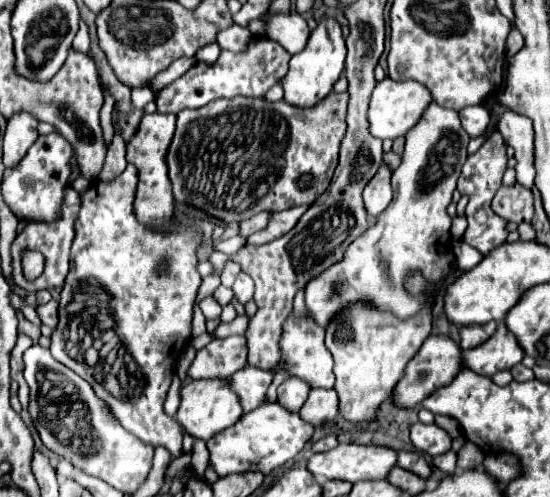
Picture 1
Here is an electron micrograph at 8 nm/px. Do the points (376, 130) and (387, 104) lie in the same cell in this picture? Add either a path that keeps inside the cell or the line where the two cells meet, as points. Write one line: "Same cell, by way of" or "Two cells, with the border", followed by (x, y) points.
Same cell, by way of (383, 117)

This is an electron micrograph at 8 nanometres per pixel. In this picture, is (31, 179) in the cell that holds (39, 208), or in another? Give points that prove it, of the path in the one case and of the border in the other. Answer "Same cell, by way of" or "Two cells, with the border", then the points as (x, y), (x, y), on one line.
Same cell, by way of (31, 204)

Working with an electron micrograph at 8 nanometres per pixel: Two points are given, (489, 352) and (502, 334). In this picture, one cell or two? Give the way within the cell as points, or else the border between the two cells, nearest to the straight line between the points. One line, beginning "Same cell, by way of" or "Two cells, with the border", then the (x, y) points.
Same cell, by way of (494, 342)

